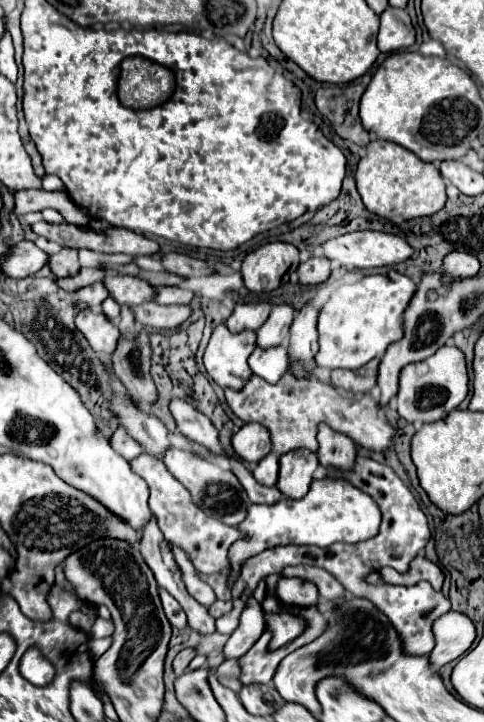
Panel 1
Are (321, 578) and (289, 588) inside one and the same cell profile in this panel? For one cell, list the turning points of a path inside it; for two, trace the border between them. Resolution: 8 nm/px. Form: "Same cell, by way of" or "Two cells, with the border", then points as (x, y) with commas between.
Two cells, with the border (281, 578), (287, 577), (310, 580), (310, 583), (314, 583), (314, 585), (316, 585), (316, 587), (318, 588), (319, 596), (321, 599)

